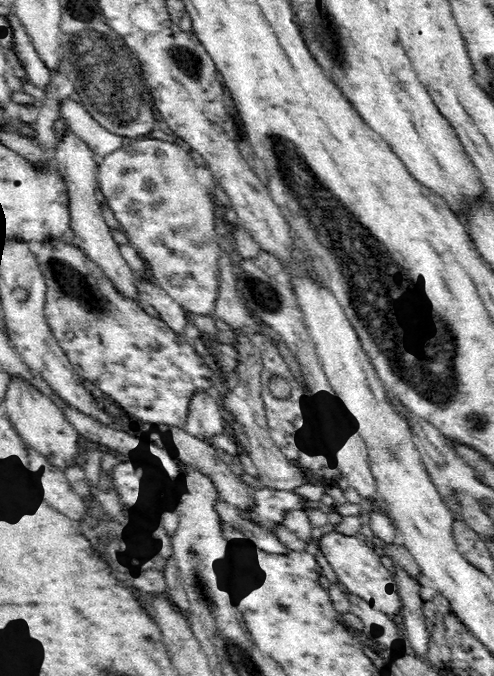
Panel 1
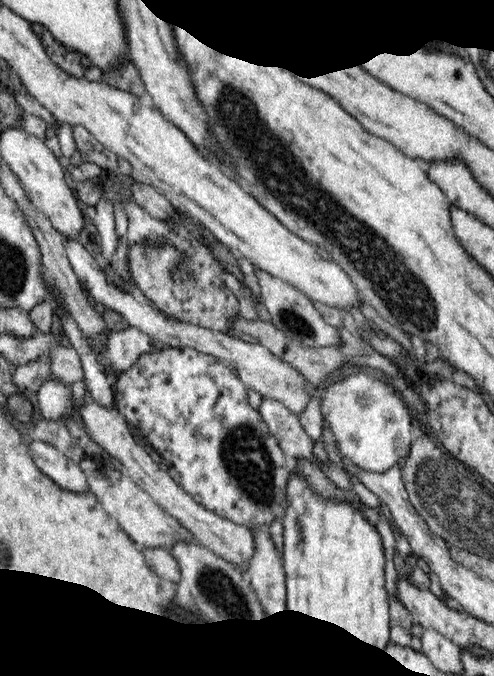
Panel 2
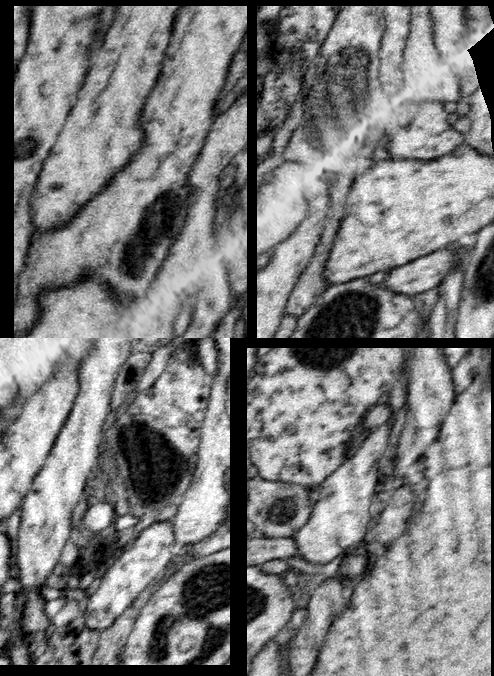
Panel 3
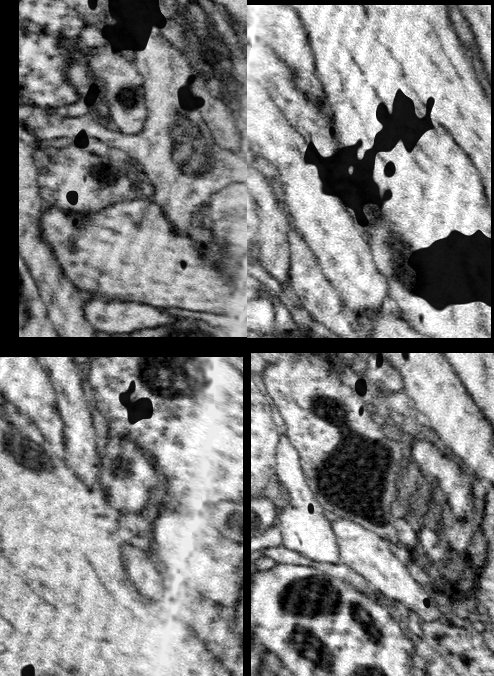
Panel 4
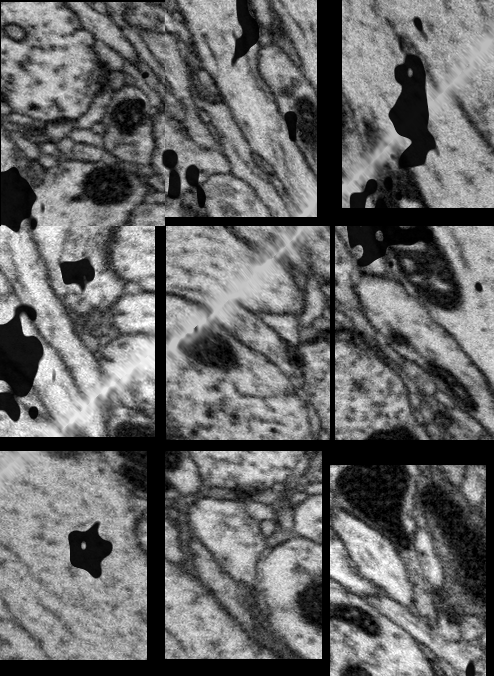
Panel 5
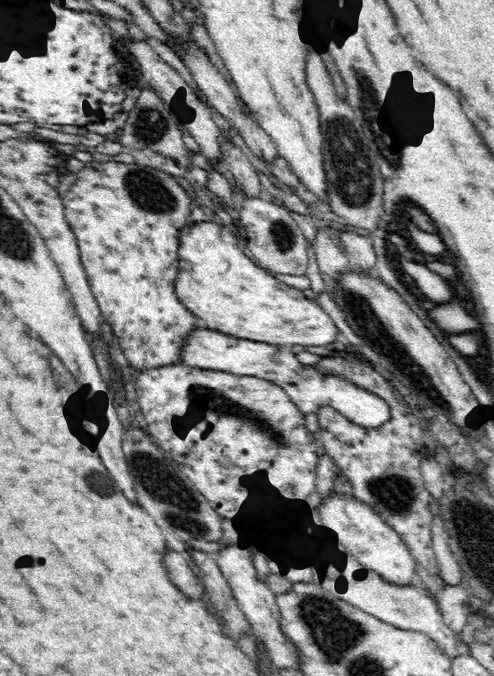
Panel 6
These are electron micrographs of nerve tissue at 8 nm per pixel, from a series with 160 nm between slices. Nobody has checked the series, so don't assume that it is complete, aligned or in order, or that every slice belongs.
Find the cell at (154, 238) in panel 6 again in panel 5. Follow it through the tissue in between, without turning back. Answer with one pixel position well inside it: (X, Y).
(85, 211)

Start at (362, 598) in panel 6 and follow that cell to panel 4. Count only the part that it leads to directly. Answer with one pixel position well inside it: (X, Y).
(306, 532)

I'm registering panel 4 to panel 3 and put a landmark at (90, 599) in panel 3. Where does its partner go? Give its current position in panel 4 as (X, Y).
(416, 586)

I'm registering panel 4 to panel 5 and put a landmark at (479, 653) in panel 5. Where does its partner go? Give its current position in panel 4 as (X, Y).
(480, 644)

